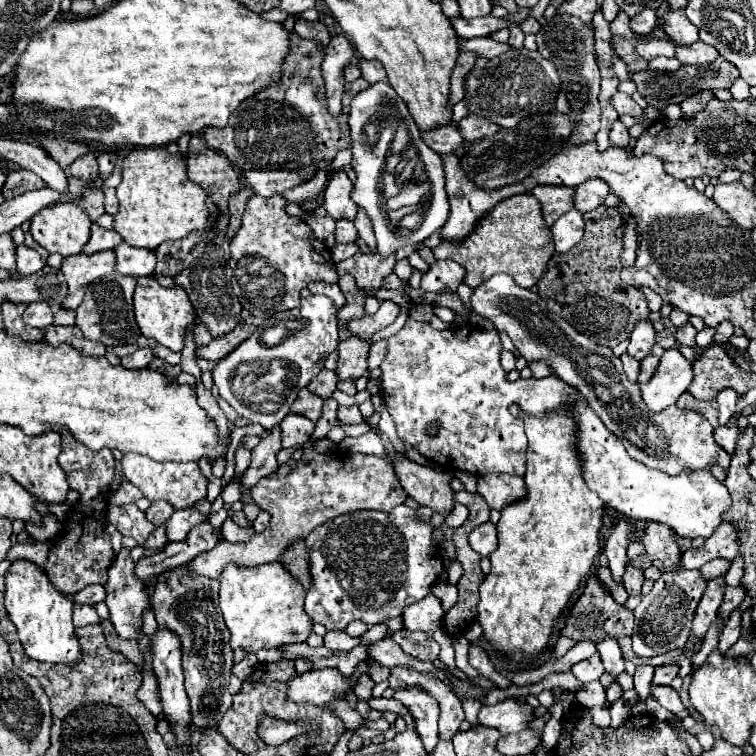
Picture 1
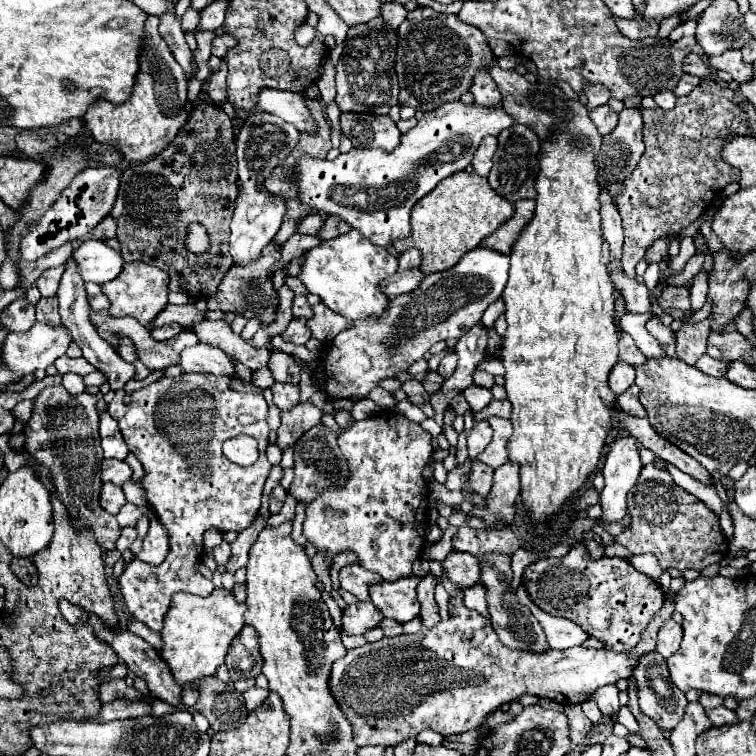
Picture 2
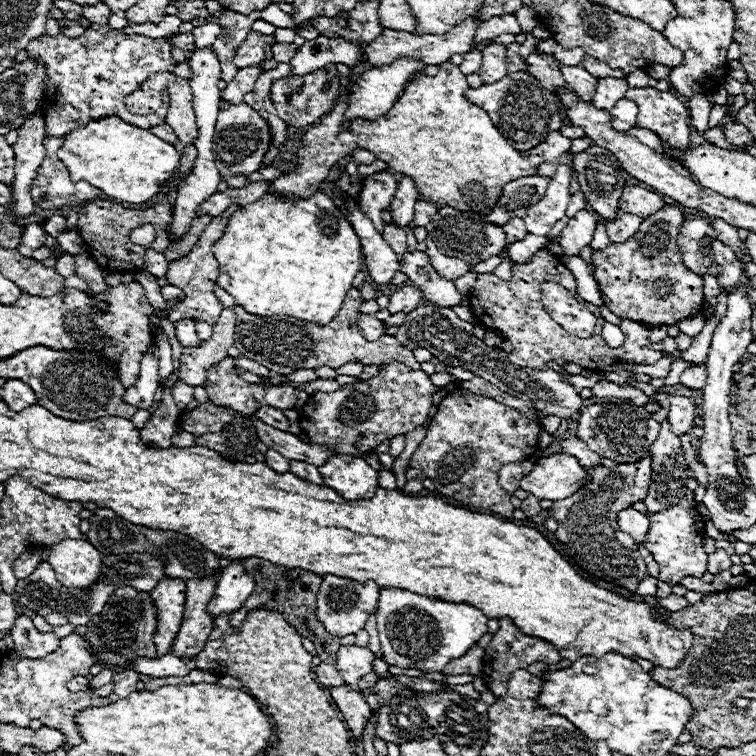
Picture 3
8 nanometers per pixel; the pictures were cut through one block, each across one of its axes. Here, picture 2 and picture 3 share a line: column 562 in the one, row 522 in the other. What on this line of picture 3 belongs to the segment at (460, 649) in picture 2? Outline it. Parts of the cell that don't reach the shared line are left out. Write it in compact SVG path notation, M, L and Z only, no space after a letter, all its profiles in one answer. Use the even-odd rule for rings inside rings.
M688 492L678 504L650 516L650 530L644 544L660 566L660 580L678 584L684 576L702 578L706 572L708 554L704 552L704 516L696 510L694 496Z

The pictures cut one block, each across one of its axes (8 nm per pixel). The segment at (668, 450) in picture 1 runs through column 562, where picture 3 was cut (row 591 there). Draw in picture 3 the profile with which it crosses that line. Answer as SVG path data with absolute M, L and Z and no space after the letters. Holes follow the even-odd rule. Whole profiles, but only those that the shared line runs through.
M324 576L318 596L316 596L316 608L318 608L318 618L324 624L324 628L332 636L348 636L356 634L366 626L366 620L370 614L378 610L378 598L380 598L380 586L376 582L366 582L358 584L350 578L338 578L338 576Z

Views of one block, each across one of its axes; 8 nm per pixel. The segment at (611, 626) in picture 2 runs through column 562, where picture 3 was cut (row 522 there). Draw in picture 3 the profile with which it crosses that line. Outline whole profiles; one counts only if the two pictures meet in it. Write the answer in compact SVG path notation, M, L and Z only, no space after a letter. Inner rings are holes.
M648 456L636 464L616 464L612 468L588 466L584 470L590 474L590 482L570 498L560 502L556 500L548 510L550 518L558 522L554 538L560 544L560 550L564 550L568 562L578 572L612 586L620 586L632 594L648 572L638 552L638 544L618 528L618 512L638 500L642 502L648 496L650 464L652 458Z

